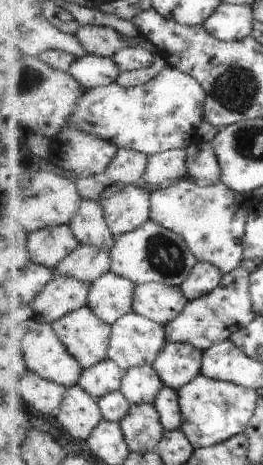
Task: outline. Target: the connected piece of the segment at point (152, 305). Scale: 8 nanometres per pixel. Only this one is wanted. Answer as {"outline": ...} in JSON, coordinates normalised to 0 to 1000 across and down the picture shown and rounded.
{"outline":[[[608,606],[529,611],[517,634],[506,667],[616,699],[684,682],[722,652],[688,617]]]}

